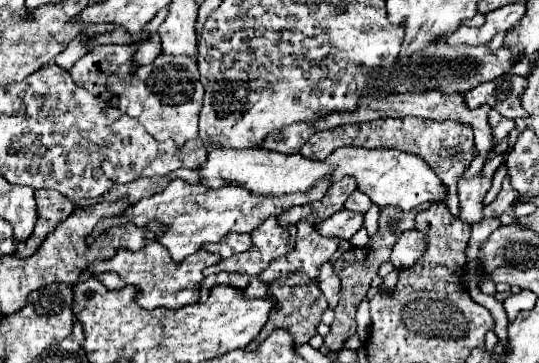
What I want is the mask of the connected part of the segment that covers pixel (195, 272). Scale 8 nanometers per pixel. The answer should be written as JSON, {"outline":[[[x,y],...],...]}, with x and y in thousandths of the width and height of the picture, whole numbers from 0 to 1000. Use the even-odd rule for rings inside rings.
{"outline":[[[271,658],[267,686],[260,686],[260,691],[237,691],[237,686],[223,680],[212,708],[204,708],[197,719],[182,713],[163,730],[163,741],[174,758],[182,758],[189,747],[215,747],[230,780],[260,791],[256,835],[267,851],[289,851],[289,846],[330,851],[330,846],[364,835],[371,818],[371,774],[378,769],[378,752],[375,752],[378,736],[382,736],[378,713],[371,713],[367,697],[345,708],[345,719],[338,719],[338,725],[315,719],[315,697],[308,697],[308,686],[293,664],[278,664],[278,658]]]}

